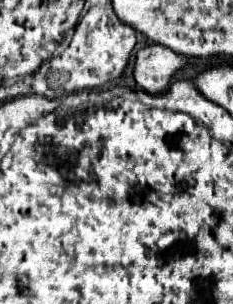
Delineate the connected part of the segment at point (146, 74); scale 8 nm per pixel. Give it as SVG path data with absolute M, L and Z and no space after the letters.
M149 44L135 56L135 82L149 94L163 92L171 78L187 66L187 58L161 44Z

